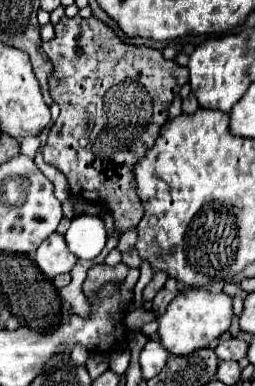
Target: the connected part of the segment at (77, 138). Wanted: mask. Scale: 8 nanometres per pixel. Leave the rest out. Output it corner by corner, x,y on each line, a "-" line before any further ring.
64,16
54,28
56,36
50,42
42,42
42,50
52,62
50,94
60,106
60,116
54,122
42,150
44,162
58,168
66,176
74,196
104,206
112,212
116,228
126,232
136,228
142,218
142,204
134,192
132,168
138,158
152,148
156,136
160,136
160,128
168,120
168,106
186,84
186,68
172,60
164,60
162,52
156,48
130,46
122,42
114,30
92,16
86,20
80,16

